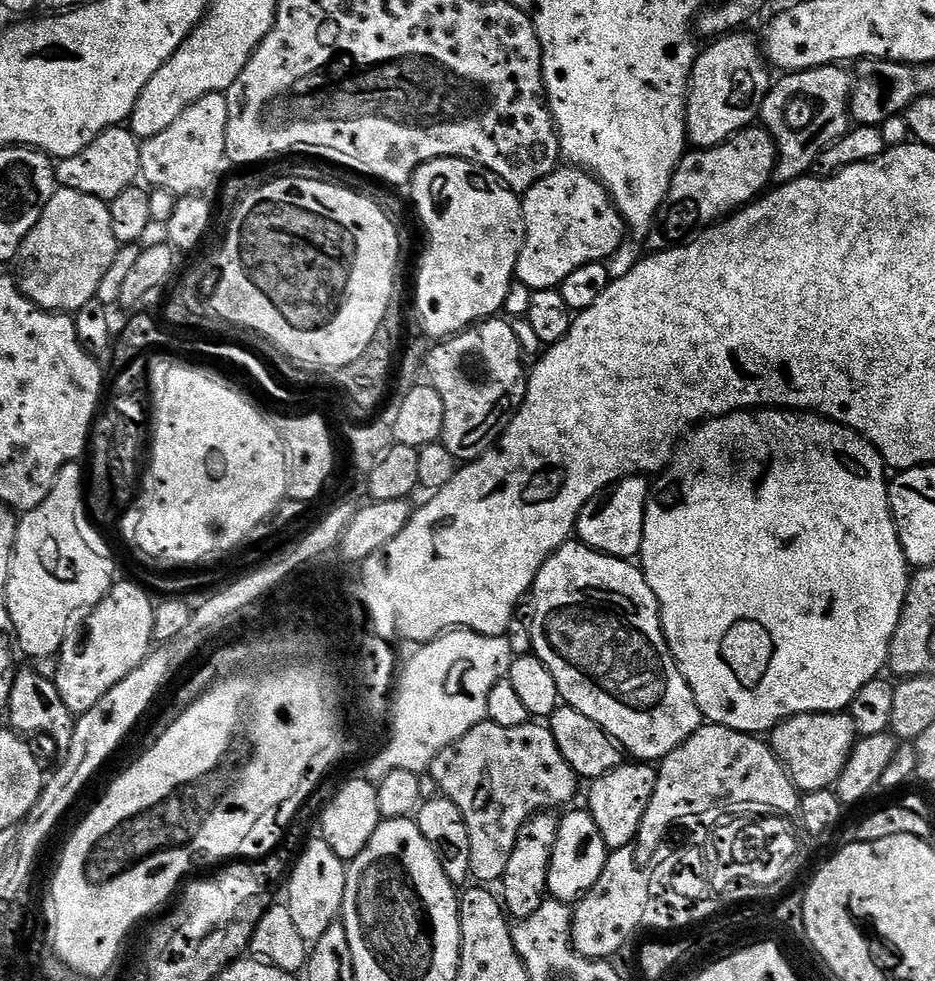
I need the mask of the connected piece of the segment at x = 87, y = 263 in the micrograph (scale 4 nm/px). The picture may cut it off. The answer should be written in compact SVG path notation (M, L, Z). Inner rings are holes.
M57 187L20 247L18 283L22 294L47 312L75 314L86 302L96 299L98 285L110 270L117 247L108 204L90 194Z

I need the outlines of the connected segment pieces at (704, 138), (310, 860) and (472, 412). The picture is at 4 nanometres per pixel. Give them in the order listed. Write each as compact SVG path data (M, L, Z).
M737 30L713 39L708 49L701 51L688 79L686 126L688 142L693 149L712 148L728 140L736 132L749 127L760 115L760 103L774 83L770 65L761 45L752 36Z
M316 838L305 846L304 853L296 860L296 869L293 872L291 869L286 880L286 903L290 919L304 940L314 942L322 938L322 934L326 934L326 930L330 930L330 926L341 919L347 877L345 861L340 860L334 850L330 850L323 838Z
M504 318L482 320L478 324L473 324L465 332L433 343L427 349L426 376L432 388L438 390L438 394L442 394L442 406L444 407L442 443L446 446L446 450L450 450L450 454L454 454L456 461L477 460L506 431L508 423L515 416L516 409L520 407L528 389L524 363L526 360L518 346L518 338L514 338L511 323Z

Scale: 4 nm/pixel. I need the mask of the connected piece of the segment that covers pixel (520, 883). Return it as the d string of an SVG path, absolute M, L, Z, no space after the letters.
M537 814L522 826L510 853L510 862L506 862L503 880L498 884L498 895L504 905L504 911L513 921L530 918L538 906L542 906L548 896L548 871L552 847L558 838L559 819L552 814Z

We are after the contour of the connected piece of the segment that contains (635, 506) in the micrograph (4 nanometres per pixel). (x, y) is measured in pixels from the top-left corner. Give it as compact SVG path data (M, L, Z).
M640 474L625 476L612 485L607 495L603 497L604 504L596 502L583 508L576 519L575 535L580 543L604 552L608 556L616 556L620 560L639 557L644 537L644 511L650 491L649 481L644 480L647 479Z

